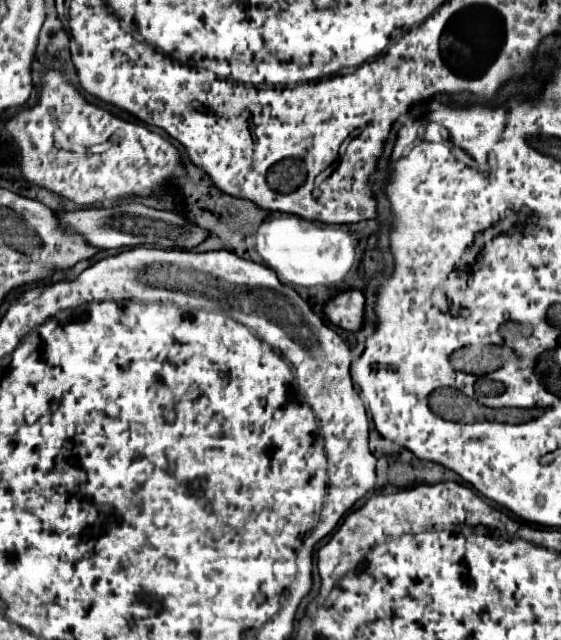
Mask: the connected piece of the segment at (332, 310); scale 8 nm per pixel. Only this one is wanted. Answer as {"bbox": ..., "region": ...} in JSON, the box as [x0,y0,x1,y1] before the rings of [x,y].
{"bbox":[325,290,365,332],"region":[[[347,290],[325,306],[325,316],[339,328],[357,332],[365,324],[365,296],[361,290]]]}

